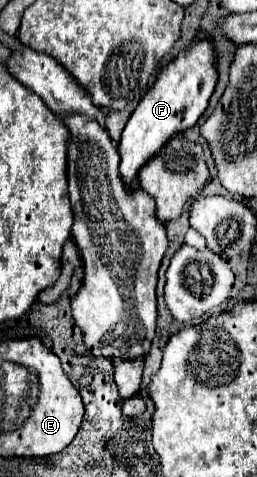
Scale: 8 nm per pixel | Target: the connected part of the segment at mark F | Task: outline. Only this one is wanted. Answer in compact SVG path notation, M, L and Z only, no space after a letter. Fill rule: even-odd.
M200 40L184 48L168 66L164 66L154 82L154 86L140 100L132 112L120 140L120 174L126 184L132 184L138 178L138 170L150 154L156 154L174 134L192 128L198 118L208 108L208 100L214 92L218 80L216 70L216 52L210 40Z

